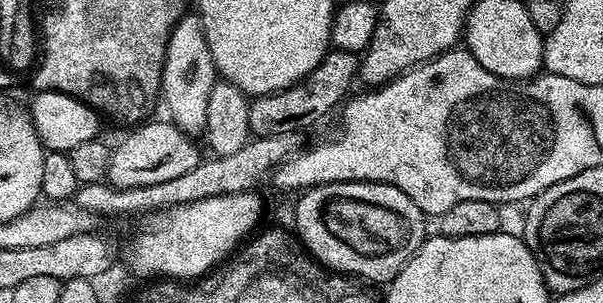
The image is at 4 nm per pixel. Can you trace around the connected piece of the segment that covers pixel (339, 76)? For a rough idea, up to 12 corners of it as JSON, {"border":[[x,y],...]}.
{"border":[[358,55],[250,101],[250,135],[305,132],[346,101]]}

